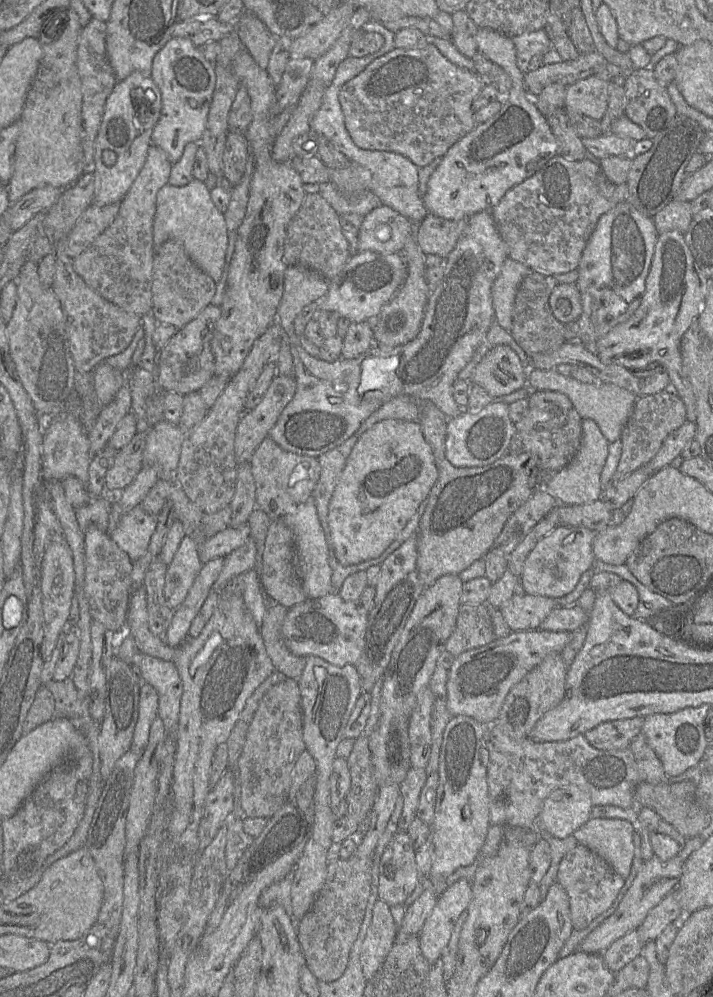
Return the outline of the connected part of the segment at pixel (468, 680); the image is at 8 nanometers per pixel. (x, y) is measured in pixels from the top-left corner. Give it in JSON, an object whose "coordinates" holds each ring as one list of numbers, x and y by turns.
{"coordinates":[[524,630,511,632,505,638,495,639,491,643,479,648,465,651,458,655,448,669,447,680,447,708,453,716,466,715,483,724,498,723,501,708,509,691,528,672,540,664,551,653,561,653,571,638,571,632]]}

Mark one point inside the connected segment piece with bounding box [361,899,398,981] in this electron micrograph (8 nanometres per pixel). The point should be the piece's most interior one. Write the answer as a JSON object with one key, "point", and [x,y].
{"point":[381,935]}

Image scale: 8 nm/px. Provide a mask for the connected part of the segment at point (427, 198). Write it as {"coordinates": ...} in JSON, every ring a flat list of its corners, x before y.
{"coordinates":[[479,28,478,51,510,76,512,88,502,99,502,107,493,117,477,124,451,146,432,173,422,200,428,213,456,220,481,211,491,211,508,190,534,175,559,154,559,144,547,118,537,109,524,84,524,72,517,66,512,38,501,32]]}

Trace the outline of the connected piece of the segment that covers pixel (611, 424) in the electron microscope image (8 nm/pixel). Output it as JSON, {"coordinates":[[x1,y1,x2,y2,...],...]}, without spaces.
{"coordinates":[[529,367,528,384,538,391,549,390,567,395,581,418,594,420,610,443,620,438,622,429,638,398,632,392,614,384,593,385,582,383,571,376,560,374,556,369,541,370]]}

